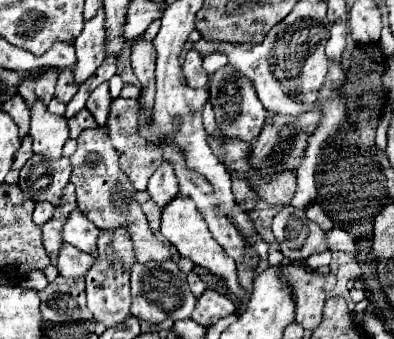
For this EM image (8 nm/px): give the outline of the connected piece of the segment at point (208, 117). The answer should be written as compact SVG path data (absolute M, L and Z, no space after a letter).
M209 102L202 108L202 122L204 122L204 128L208 134L214 134L214 112L212 112L212 104Z

